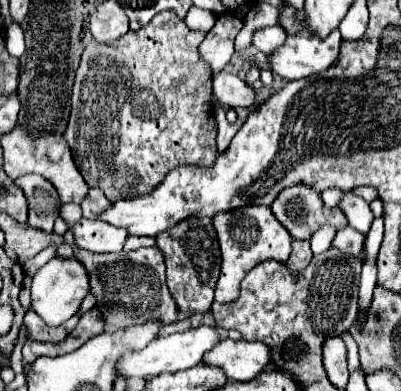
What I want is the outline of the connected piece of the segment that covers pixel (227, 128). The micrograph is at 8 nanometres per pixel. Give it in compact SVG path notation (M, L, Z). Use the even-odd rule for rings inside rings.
M215 105L213 113L215 113L215 119L217 119L217 147L219 147L219 153L223 153L229 147L235 133L241 129L241 121L229 123L225 119L225 109L221 109L219 105Z

